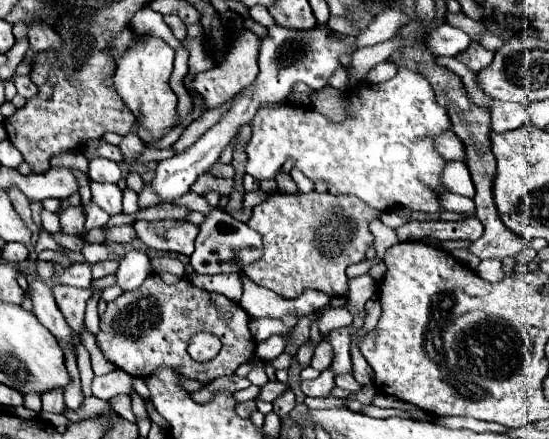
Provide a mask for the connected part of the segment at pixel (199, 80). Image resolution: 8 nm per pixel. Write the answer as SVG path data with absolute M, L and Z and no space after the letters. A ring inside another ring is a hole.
M241 31L233 43L231 43L231 51L229 51L229 57L227 57L227 63L223 63L221 67L213 67L209 71L203 71L203 73L197 73L191 81L191 87L197 89L203 99L205 99L205 105L207 109L215 109L223 103L227 103L231 97L235 97L243 87L251 85L253 79L257 77L259 69L257 69L257 55L259 55L259 37L251 31Z

